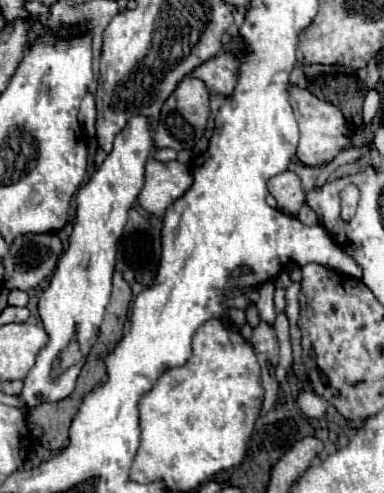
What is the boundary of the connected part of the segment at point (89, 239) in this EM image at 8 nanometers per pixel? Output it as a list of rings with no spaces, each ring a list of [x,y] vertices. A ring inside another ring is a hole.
[[[135,115],[127,121],[123,131],[115,137],[113,151],[97,167],[91,179],[77,191],[75,225],[69,237],[69,247],[61,255],[53,279],[39,299],[39,315],[49,341],[37,355],[35,367],[29,371],[23,387],[27,409],[45,401],[61,401],[75,389],[75,379],[85,363],[91,345],[97,339],[103,311],[109,303],[111,277],[115,269],[117,241],[127,223],[127,213],[145,183],[145,161],[153,149],[151,127],[145,115]],[[71,343],[79,345],[81,359],[65,359]]]

